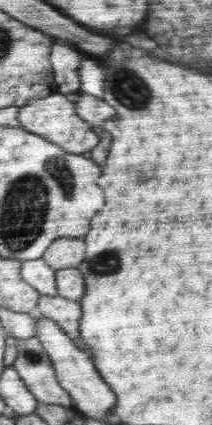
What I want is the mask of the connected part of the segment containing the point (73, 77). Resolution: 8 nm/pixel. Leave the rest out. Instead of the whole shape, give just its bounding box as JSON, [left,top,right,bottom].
[51,38,87,94]

